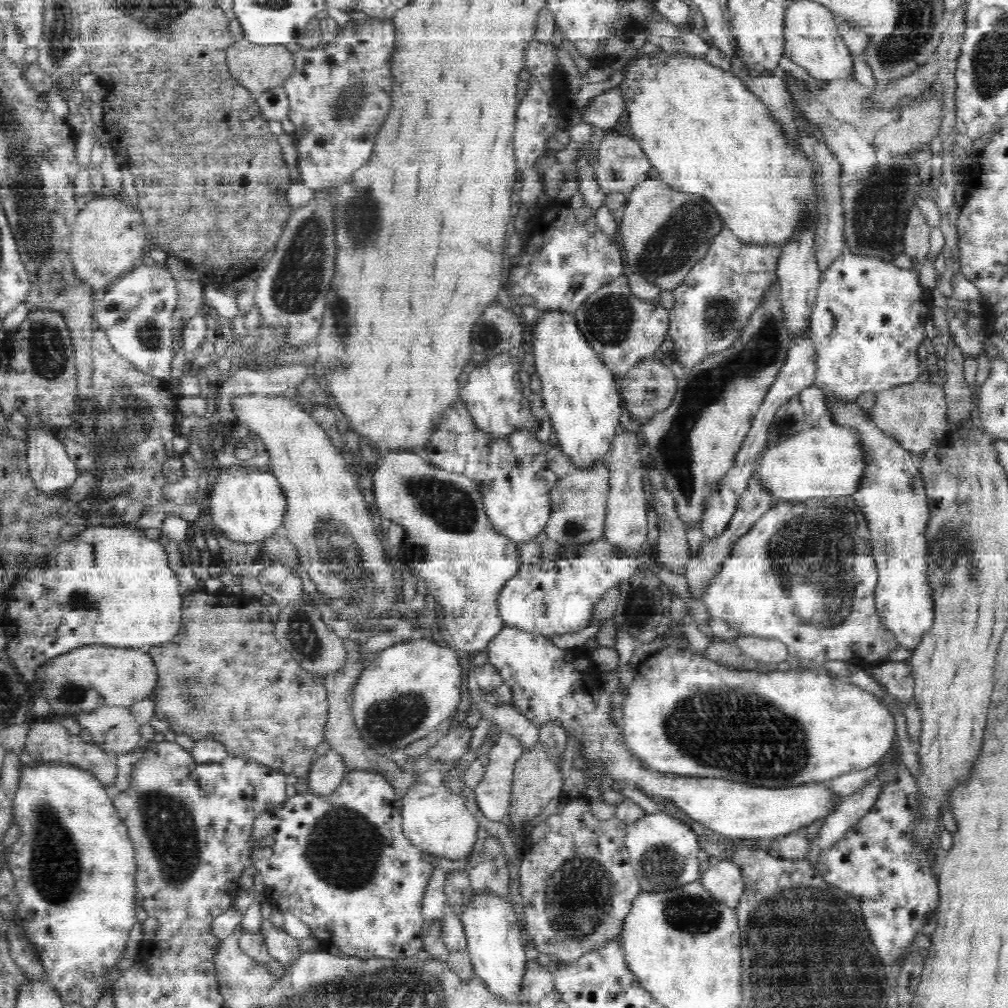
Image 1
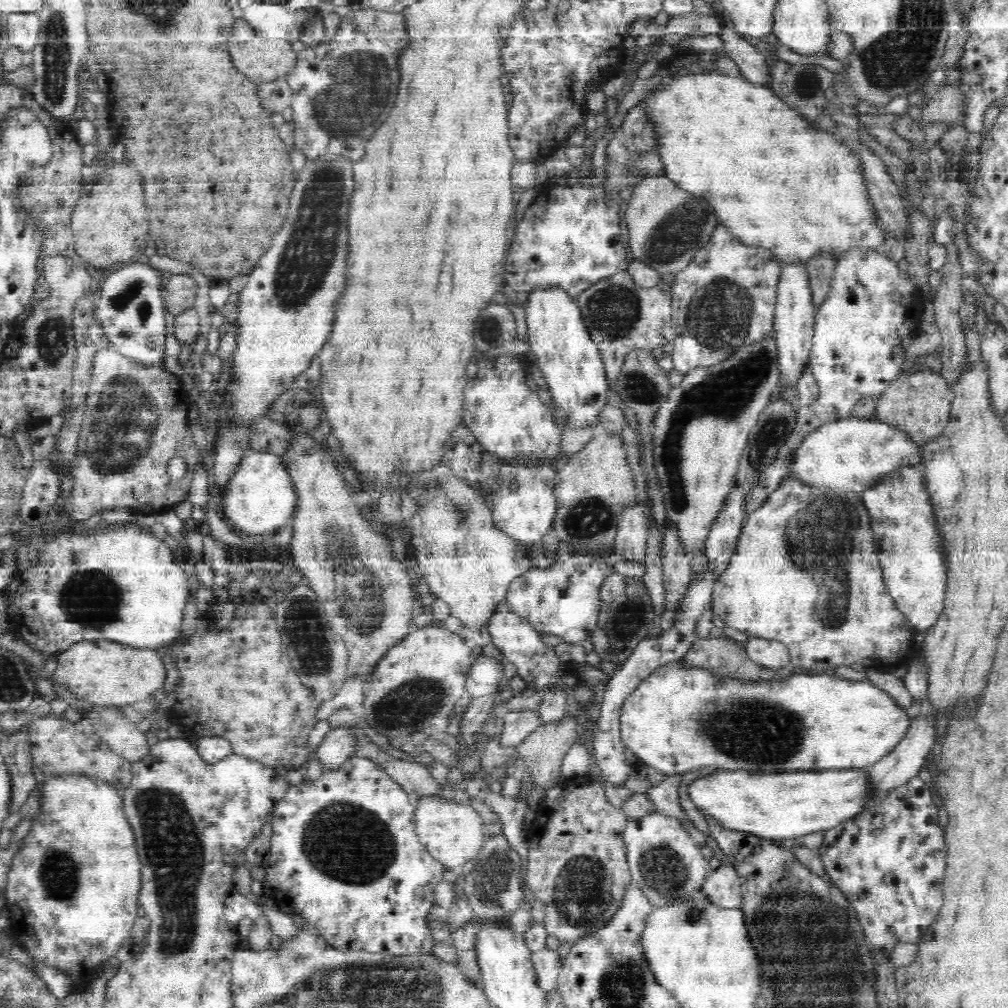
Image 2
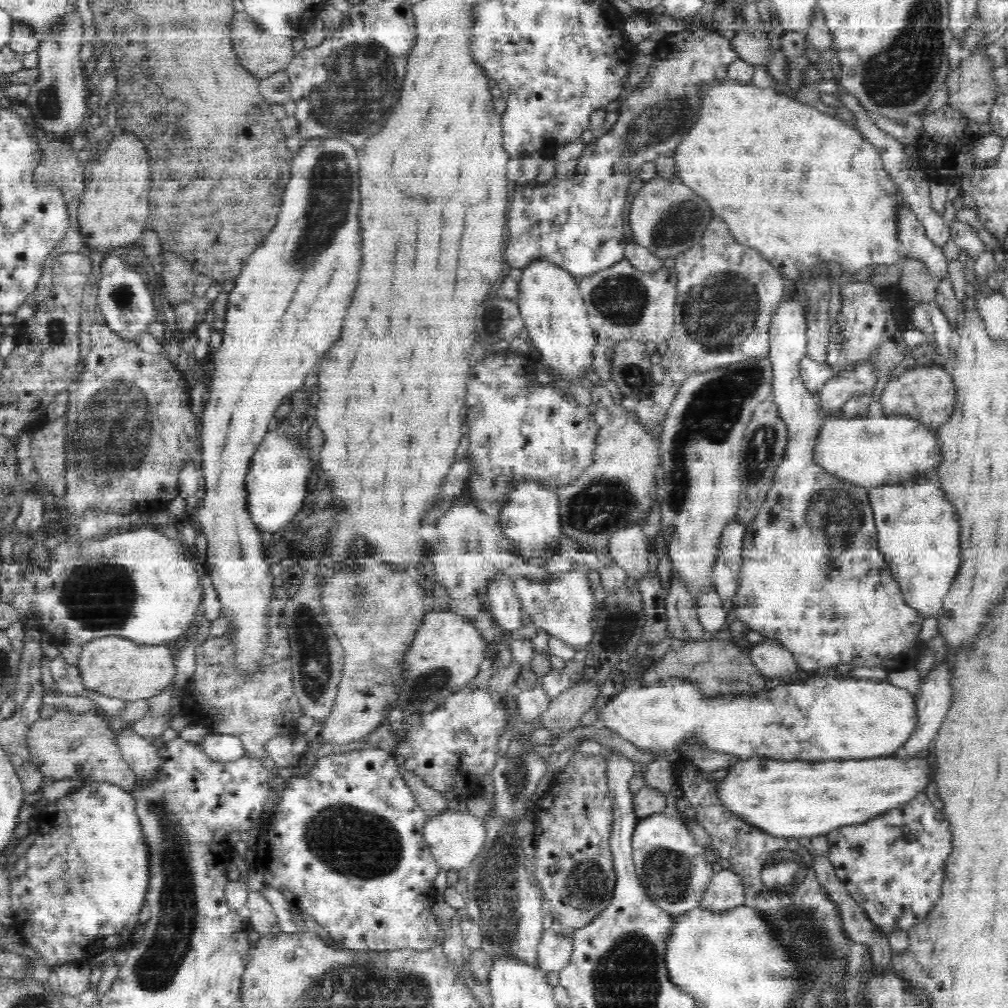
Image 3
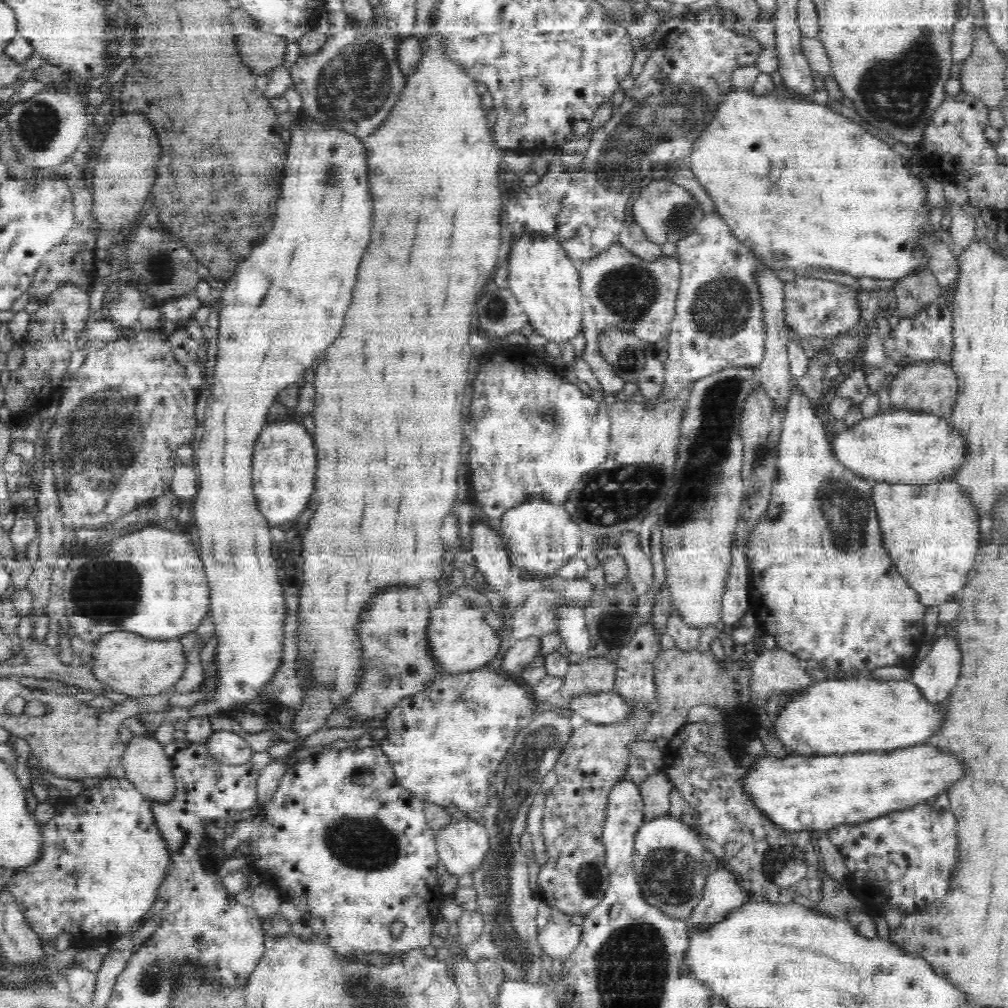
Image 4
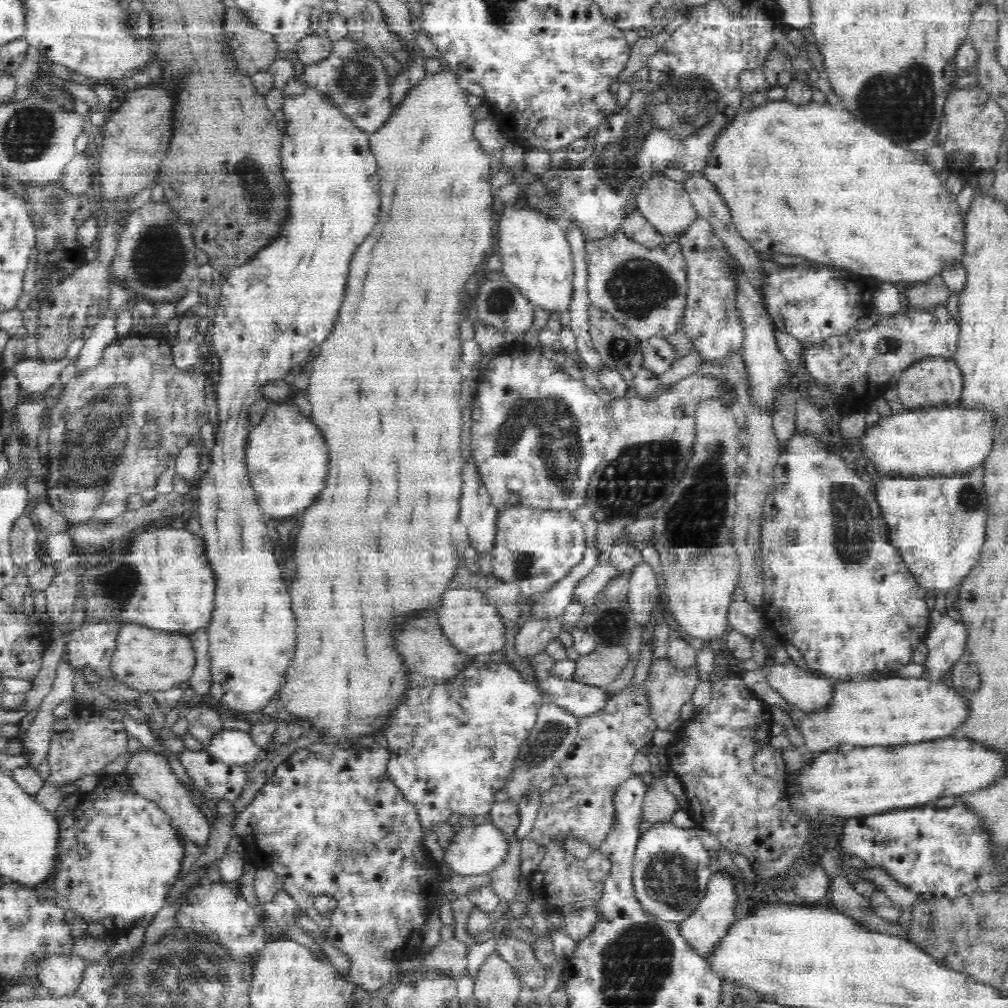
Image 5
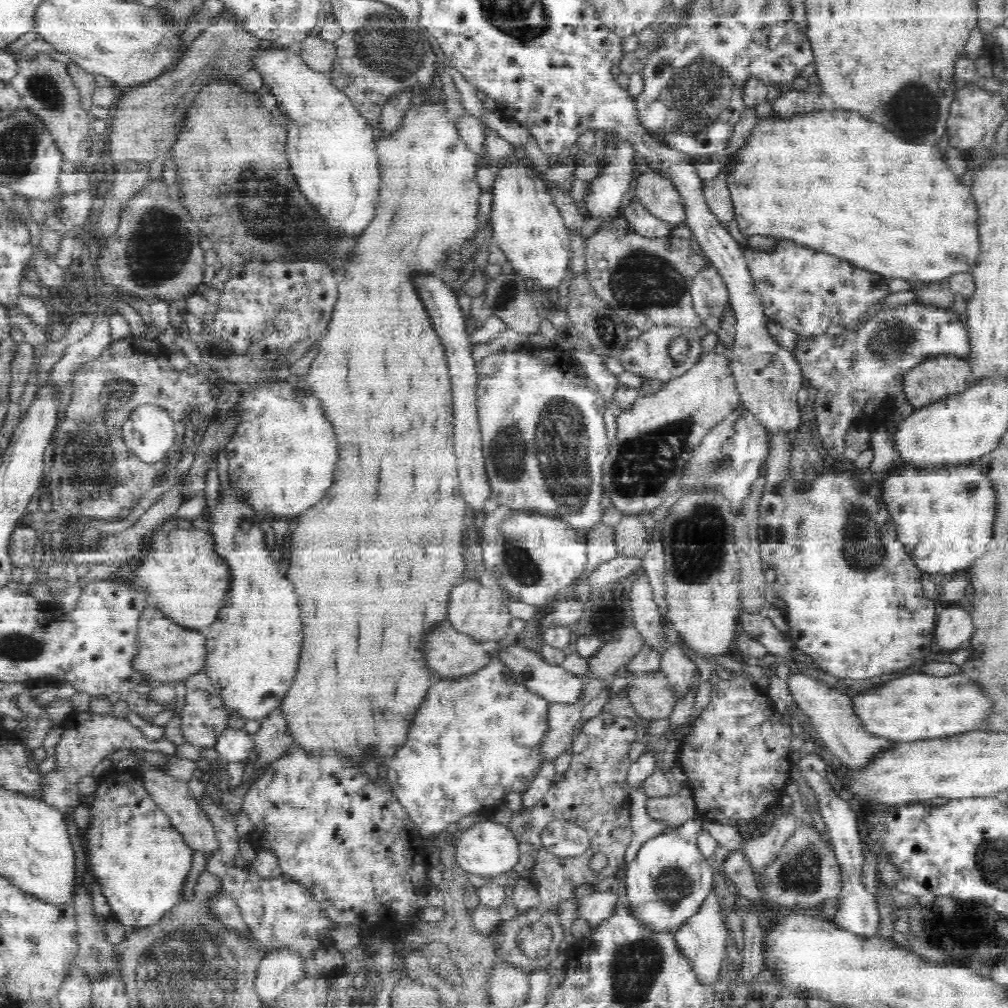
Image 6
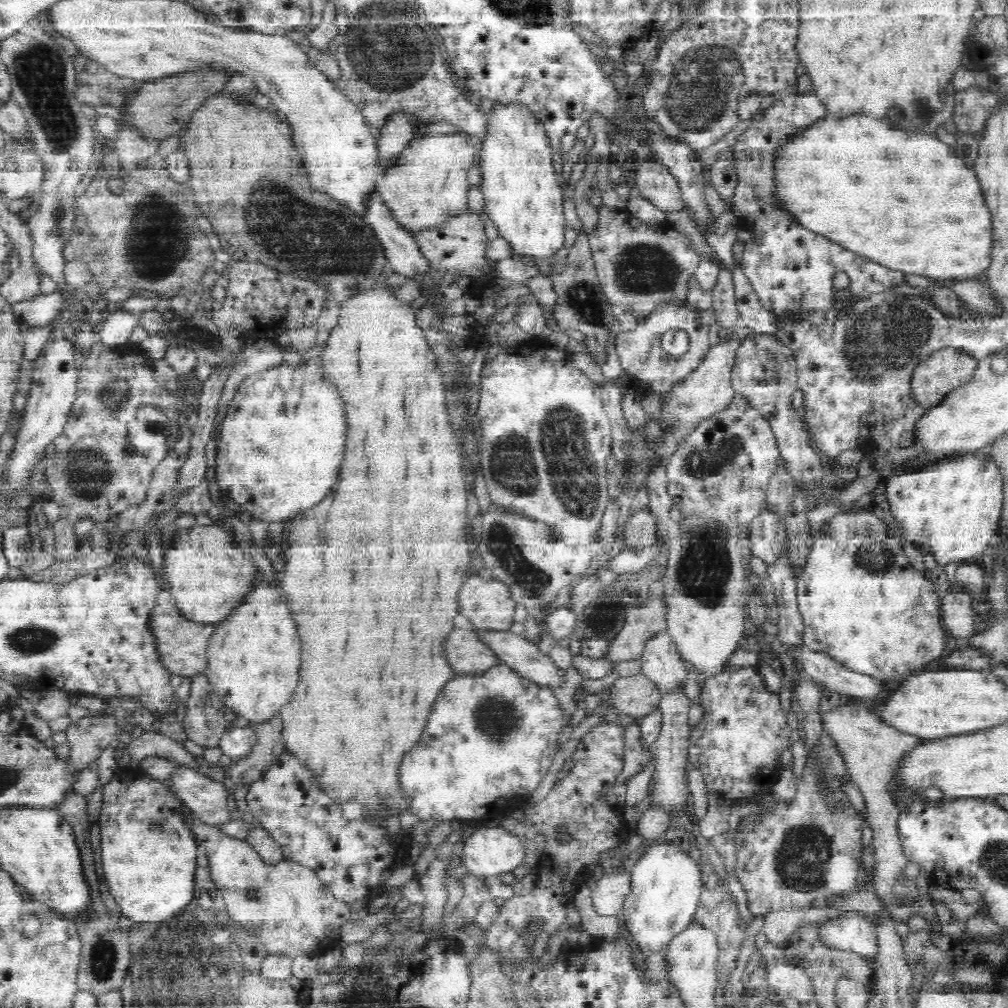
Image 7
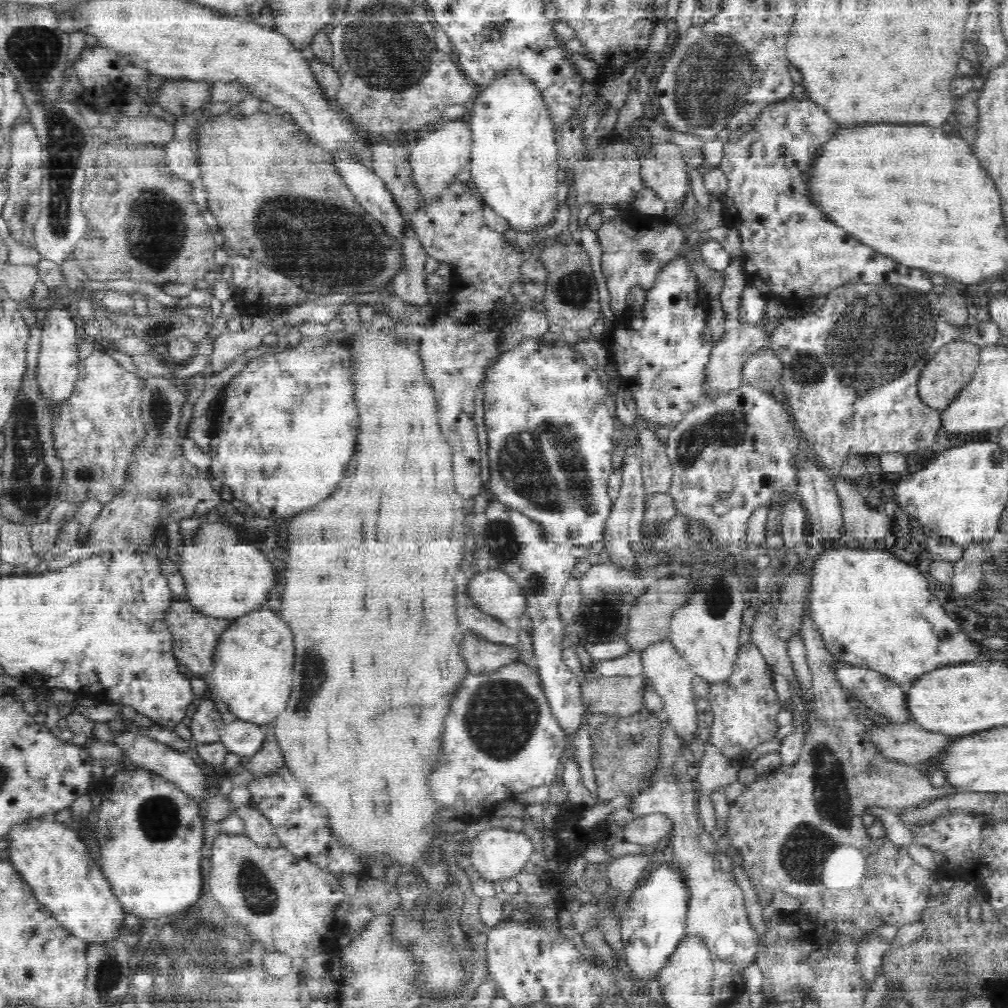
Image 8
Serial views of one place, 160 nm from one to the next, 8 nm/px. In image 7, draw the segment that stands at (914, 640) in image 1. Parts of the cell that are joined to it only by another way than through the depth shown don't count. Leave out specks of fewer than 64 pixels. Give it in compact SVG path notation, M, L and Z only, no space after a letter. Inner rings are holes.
M987 450L973 451L972 453L960 453L947 455L944 459L936 465L930 465L922 468L920 472L904 473L901 475L894 475L885 480L885 494L890 504L890 511L894 514L896 522L900 524L903 537L916 544L917 549L921 552L929 551L935 556L935 560L942 566L949 562L967 562L968 558L980 557L989 545L994 544L997 536L1000 535L1000 520L1003 518L1004 499L1005 499L1005 473L1001 471L1000 465L993 459L993 455Z

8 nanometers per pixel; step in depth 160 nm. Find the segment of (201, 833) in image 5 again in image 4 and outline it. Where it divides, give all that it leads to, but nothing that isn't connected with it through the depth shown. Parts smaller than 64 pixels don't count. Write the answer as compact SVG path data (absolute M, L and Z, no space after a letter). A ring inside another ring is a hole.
M134 736L123 754L125 777L152 804L170 805L176 800L176 781L170 759L155 737Z

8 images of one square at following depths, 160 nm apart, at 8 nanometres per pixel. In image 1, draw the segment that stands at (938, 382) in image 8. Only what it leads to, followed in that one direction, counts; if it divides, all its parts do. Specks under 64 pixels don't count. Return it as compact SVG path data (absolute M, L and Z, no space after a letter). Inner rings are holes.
M925 375L914 382L894 385L876 395L877 399L871 412L876 428L899 442L906 450L913 451L917 457L937 444L951 429L945 390L942 386L927 381Z

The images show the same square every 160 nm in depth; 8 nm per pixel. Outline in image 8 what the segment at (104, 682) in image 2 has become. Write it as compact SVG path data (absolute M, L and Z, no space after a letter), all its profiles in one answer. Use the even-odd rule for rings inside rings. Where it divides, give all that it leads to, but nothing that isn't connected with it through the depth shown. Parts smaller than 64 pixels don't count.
M177 600L170 607L168 623L174 639L174 655L178 662L186 665L191 674L209 677L214 668L216 648L222 635L232 626L233 619L210 616L209 613L200 612L188 600Z

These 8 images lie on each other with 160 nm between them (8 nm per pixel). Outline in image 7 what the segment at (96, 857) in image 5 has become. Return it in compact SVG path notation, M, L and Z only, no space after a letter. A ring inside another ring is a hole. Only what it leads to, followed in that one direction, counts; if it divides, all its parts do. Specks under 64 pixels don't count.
M138 775L132 780L109 780L104 785L104 796L99 814L103 874L109 892L129 919L143 923L158 923L181 911L196 894L198 852L201 851L196 835L199 822L184 802L175 796L165 781L150 775Z

